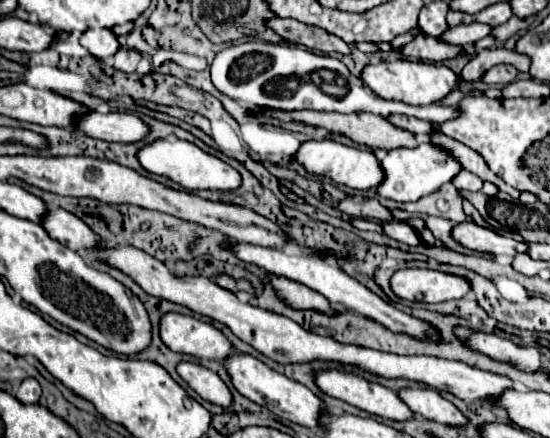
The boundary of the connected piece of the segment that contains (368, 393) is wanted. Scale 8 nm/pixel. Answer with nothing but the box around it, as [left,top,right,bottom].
[316,370,414,422]

